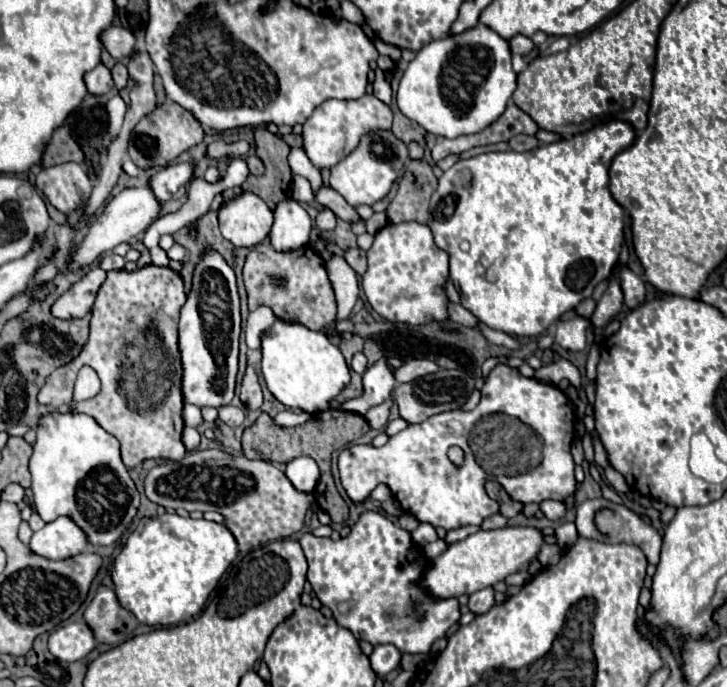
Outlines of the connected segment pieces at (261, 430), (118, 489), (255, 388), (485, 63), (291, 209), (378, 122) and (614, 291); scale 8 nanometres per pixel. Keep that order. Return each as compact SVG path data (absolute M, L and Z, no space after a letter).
M332 408L324 410L324 412L316 412L306 424L294 426L294 428L280 428L280 426L274 424L272 416L260 414L258 420L252 426L244 428L242 450L244 450L246 458L250 458L250 450L254 450L264 460L284 462L284 464L290 462L292 458L298 458L298 456L310 456L310 458L314 458L316 464L320 466L322 488L324 488L324 492L322 492L324 498L320 498L320 508L330 514L332 522L344 524L348 520L350 508L348 508L348 504L342 500L342 496L336 490L336 484L334 484L334 478L332 478L332 472L330 472L330 458L332 458L334 450L346 446L348 442L358 440L368 430L370 430L370 426L368 426L368 422L362 416L352 414L352 412L344 412L344 410L332 410Z
M48 412L40 416L30 458L34 508L44 522L70 516L86 532L90 544L110 546L136 516L140 496L120 458L118 440L92 416Z
M248 350L246 356L248 356L248 362L246 362L246 374L242 378L240 400L248 410L258 410L262 406L262 390L260 390L260 382L258 382L260 358L256 358L254 350Z
M478 24L476 28L470 28L464 34L438 38L426 48L422 48L404 70L396 92L396 104L406 118L418 122L426 132L442 138L458 138L462 134L476 134L482 128L490 126L494 120L498 120L498 116L502 116L502 112L506 110L506 104L514 90L516 74L510 64L508 42L496 32L492 32L488 26Z
M288 198L280 202L274 212L270 244L276 252L298 250L308 244L310 230L312 230L312 220L308 212L294 198Z
M364 94L358 100L326 100L304 122L302 150L318 170L332 168L338 160L346 158L358 140L372 130L388 130L392 126L392 110L374 94Z
M612 280L612 282L608 284L606 292L602 294L602 298L598 300L594 314L590 316L592 326L596 326L596 328L606 326L606 324L622 310L622 304L624 304L624 296L622 296L620 284L618 284L616 280Z

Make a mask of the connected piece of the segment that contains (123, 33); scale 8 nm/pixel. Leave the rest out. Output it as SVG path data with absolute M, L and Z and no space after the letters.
M110 26L110 28L106 28L106 32L102 32L100 40L102 40L102 46L116 60L128 58L136 50L136 38L132 36L132 32L124 30L122 26Z

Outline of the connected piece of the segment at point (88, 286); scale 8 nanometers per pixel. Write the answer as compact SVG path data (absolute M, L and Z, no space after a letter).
M94 266L82 280L72 284L52 306L52 314L56 318L82 318L92 310L98 288L102 286L106 272Z

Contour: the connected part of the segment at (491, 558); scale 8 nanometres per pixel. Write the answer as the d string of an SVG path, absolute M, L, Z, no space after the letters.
M506 526L500 530L478 530L468 538L454 542L448 550L434 558L422 586L436 598L450 598L462 594L474 594L486 586L502 582L506 576L526 570L536 560L544 544L544 534L532 526Z

